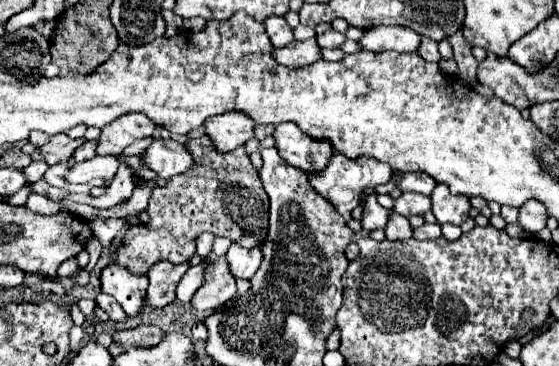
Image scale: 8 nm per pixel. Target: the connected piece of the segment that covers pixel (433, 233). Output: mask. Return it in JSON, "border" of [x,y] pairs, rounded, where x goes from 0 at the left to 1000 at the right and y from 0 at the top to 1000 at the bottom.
{"border":[[[755,612],[751,623],[741,623],[741,650],[744,656],[769,656],[787,645],[787,617],[784,612]]]}

